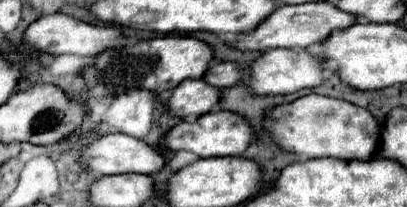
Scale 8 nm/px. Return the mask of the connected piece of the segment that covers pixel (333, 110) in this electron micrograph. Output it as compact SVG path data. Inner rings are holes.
M306 95L292 103L274 107L266 117L266 129L272 133L276 145L304 159L336 157L336 159L372 159L378 153L382 125L376 117L358 105L324 95Z

